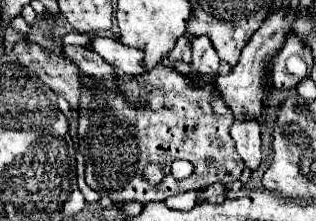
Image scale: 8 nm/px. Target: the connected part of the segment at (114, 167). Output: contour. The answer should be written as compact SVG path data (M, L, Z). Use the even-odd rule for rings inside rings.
M154 67L138 81L118 79L124 93L128 93L138 105L146 109L136 109L126 103L120 95L112 95L100 81L82 75L82 81L96 85L106 95L106 107L94 103L94 91L82 93L80 109L106 109L106 113L92 113L90 117L78 117L78 143L86 159L86 183L90 189L112 197L114 201L136 201L154 203L164 201L170 195L204 189L212 183L230 185L240 179L244 163L234 151L234 141L230 139L230 123L234 123L232 109L224 103L220 91L214 83L194 83L188 75L178 75L170 67ZM176 159L190 159L194 165L194 175L184 181L176 181L170 175L170 165ZM150 163L158 163L164 171L162 185L150 185L144 177L144 169Z

